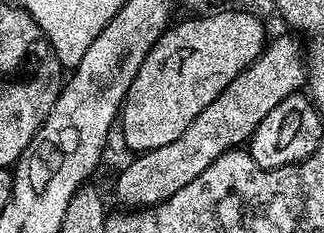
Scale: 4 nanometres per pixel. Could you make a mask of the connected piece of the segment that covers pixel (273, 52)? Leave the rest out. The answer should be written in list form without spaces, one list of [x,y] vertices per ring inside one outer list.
[[[277,36],[268,41],[265,51],[254,64],[244,68],[175,138],[175,142],[167,142],[167,146],[159,146],[150,152],[143,152],[132,157],[133,161],[117,176],[118,205],[129,210],[153,208],[161,204],[171,194],[183,190],[187,182],[195,182],[215,158],[224,152],[240,149],[252,140],[254,130],[291,94],[302,91],[307,84],[307,60],[303,55],[303,44],[293,36]]]

